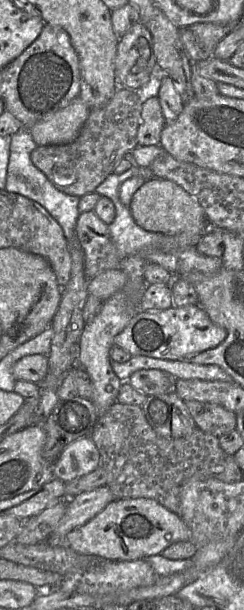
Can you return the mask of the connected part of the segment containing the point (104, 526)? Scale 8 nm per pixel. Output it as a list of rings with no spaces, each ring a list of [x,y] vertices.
[[[134,498],[113,500],[86,524],[69,532],[64,542],[80,554],[131,561],[161,554],[171,544],[191,538],[191,530],[176,513],[154,499]]]

